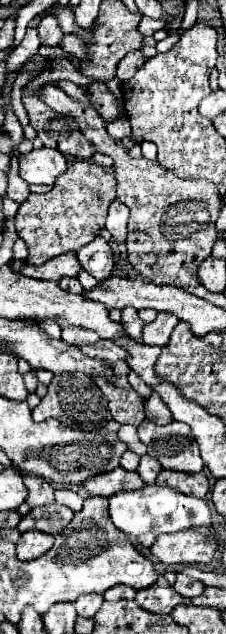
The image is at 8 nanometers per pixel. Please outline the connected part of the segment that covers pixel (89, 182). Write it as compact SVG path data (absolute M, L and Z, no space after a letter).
M76 160L68 164L68 170L60 174L54 182L54 188L48 194L30 194L28 202L16 214L16 228L20 238L26 242L30 256L30 264L46 262L58 254L76 252L84 244L92 242L98 236L98 230L104 228L108 206L116 200L116 178L106 172L102 166L92 164L88 160Z

